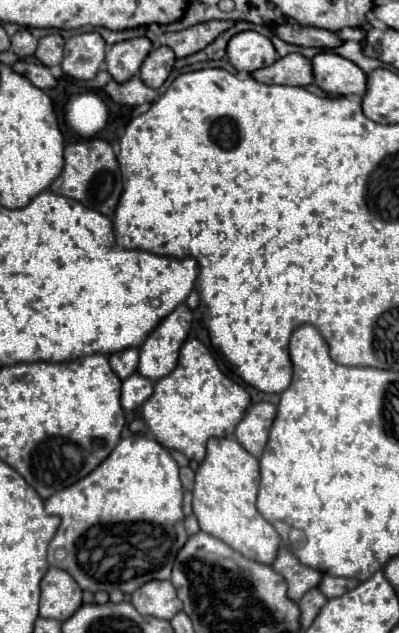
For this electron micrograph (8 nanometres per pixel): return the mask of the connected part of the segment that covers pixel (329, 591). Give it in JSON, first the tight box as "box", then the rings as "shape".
{"box":[319,575,357,599],"shape":[[[325,575],[323,581],[321,581],[321,585],[319,585],[319,591],[321,591],[325,597],[333,599],[333,597],[339,597],[339,595],[343,595],[345,591],[353,589],[355,585],[357,585],[355,579],[345,579],[345,577]]]}

